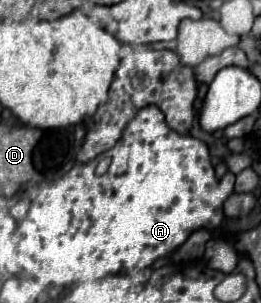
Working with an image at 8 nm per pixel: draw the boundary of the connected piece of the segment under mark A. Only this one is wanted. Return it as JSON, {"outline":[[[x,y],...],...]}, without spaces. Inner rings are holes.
{"outline":[[[146,106],[142,108],[134,120],[126,126],[122,138],[116,142],[116,146],[108,152],[108,156],[112,158],[112,164],[108,168],[108,172],[104,176],[96,176],[94,174],[94,168],[96,168],[96,160],[88,162],[88,164],[76,164],[70,172],[66,172],[58,182],[54,184],[48,184],[44,188],[42,194],[38,194],[34,200],[32,200],[32,208],[28,210],[26,218],[18,224],[18,230],[16,230],[16,236],[18,236],[18,262],[20,262],[20,268],[26,272],[26,274],[32,274],[40,284],[44,286],[68,286],[68,284],[74,284],[74,282],[84,282],[84,280],[98,280],[98,278],[104,278],[108,274],[124,274],[124,272],[130,272],[130,270],[144,270],[148,266],[152,266],[158,258],[174,252],[188,236],[190,232],[198,230],[198,228],[206,228],[206,230],[214,230],[220,226],[224,214],[222,214],[222,204],[224,200],[233,193],[235,184],[235,175],[231,172],[227,173],[227,176],[222,179],[216,178],[214,174],[214,166],[212,166],[212,160],[210,160],[210,152],[208,152],[208,146],[202,142],[202,140],[196,140],[192,136],[180,136],[178,132],[174,132],[172,128],[168,128],[166,120],[164,120],[164,114],[156,108],[156,106]]]}

